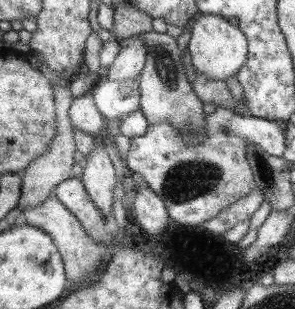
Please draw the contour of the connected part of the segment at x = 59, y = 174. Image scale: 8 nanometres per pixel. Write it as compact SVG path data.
M58 81L55 86L57 91L57 102L61 108L61 120L58 121L58 137L54 139L54 144L50 145L50 150L38 160L34 161L30 168L24 172L25 185L23 186L23 198L19 205L19 210L22 211L22 217L16 222L16 225L25 223L25 212L30 208L39 207L45 204L58 188L68 180L75 178L74 166L76 166L76 152L78 152L78 144L76 144L76 134L74 134L74 123L70 116L70 110L74 101L77 99L72 90L72 81Z

